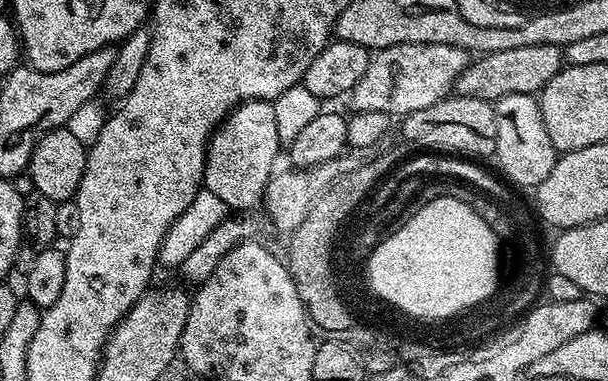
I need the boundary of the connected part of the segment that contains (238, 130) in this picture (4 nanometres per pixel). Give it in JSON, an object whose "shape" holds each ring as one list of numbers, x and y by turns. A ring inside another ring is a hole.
{"shape":[[262,98,242,102,224,118,211,136,211,143,207,146,203,186,232,211,251,210,263,201,263,194,276,169,275,157,278,154,281,154,281,143,277,136,277,119,272,103]]}

